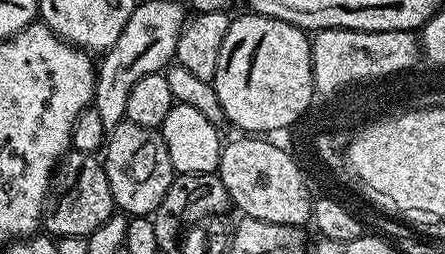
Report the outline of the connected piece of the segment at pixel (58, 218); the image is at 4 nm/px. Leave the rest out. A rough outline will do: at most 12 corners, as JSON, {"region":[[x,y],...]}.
{"region":[[67,151],[45,230],[88,237],[115,211],[103,160]]}

